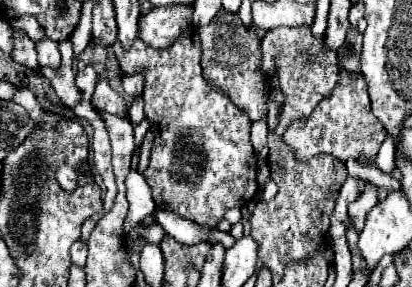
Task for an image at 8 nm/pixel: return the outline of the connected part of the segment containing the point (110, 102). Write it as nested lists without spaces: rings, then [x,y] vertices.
[[[97,81],[97,87],[95,87],[95,93],[93,93],[91,105],[97,111],[103,109],[103,111],[109,111],[109,113],[115,113],[119,117],[129,119],[129,107],[127,107],[123,95],[119,95],[117,91],[113,91],[107,81]]]

